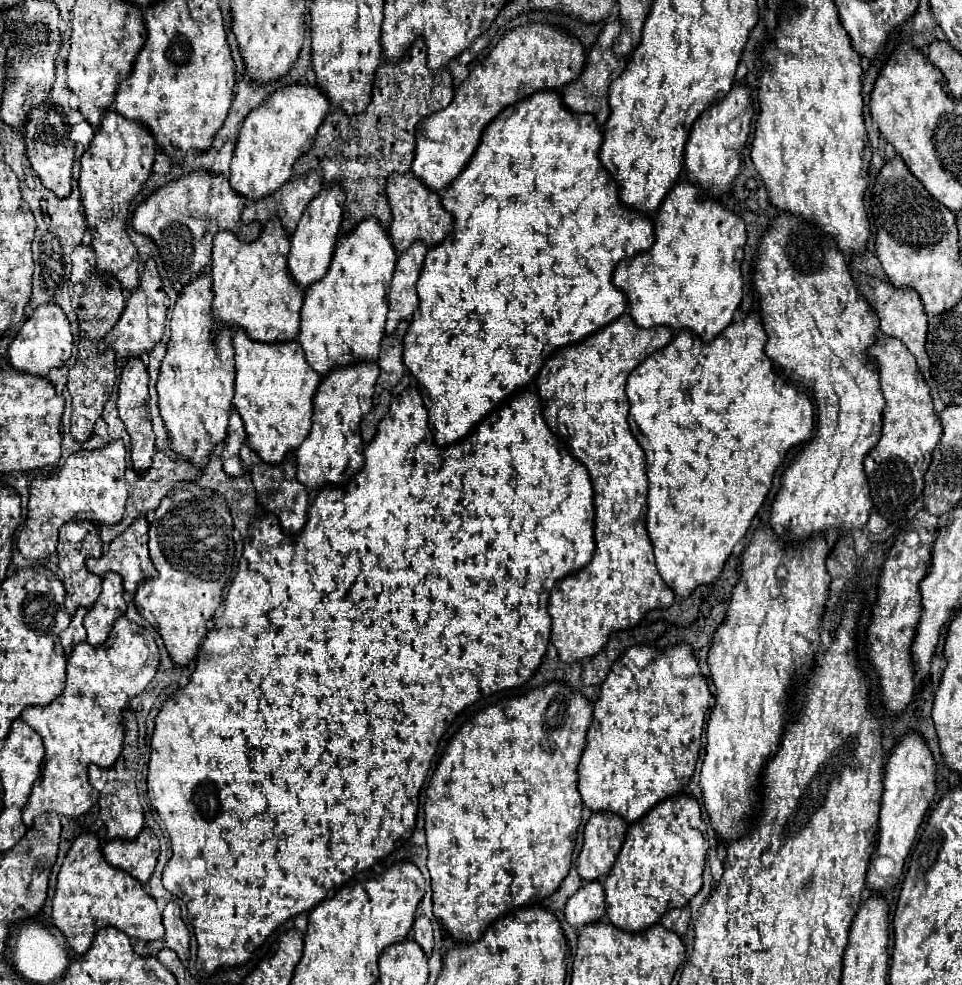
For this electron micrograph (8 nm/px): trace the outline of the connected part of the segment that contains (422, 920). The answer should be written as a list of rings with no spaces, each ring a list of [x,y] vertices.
[[[420,914],[412,926],[412,932],[414,932],[414,940],[422,946],[422,950],[426,954],[432,952],[432,946],[434,946],[434,940],[432,940],[432,922],[426,914]]]

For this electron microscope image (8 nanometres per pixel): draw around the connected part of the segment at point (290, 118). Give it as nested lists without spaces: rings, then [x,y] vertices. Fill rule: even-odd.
[[[294,82],[272,92],[256,110],[242,122],[236,138],[236,150],[230,166],[230,184],[242,196],[254,200],[272,194],[292,176],[292,166],[312,142],[318,126],[330,112],[330,102],[316,84]]]

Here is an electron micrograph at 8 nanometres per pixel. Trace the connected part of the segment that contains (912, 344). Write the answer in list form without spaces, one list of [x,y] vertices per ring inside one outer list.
[[[866,278],[860,280],[860,292],[880,318],[880,332],[892,338],[898,338],[908,350],[914,354],[918,368],[924,376],[930,376],[930,358],[926,354],[926,334],[928,334],[928,316],[924,312],[924,306],[920,302],[920,296],[910,288],[896,288],[892,284],[880,282],[878,278]]]

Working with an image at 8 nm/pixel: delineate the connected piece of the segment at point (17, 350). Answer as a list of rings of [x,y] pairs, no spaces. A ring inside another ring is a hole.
[[[56,304],[38,306],[8,346],[10,364],[16,370],[30,372],[30,374],[36,374],[36,376],[48,376],[50,368],[62,366],[70,358],[70,350],[72,350],[70,322],[66,318],[66,314],[62,312],[62,308],[56,306]]]

